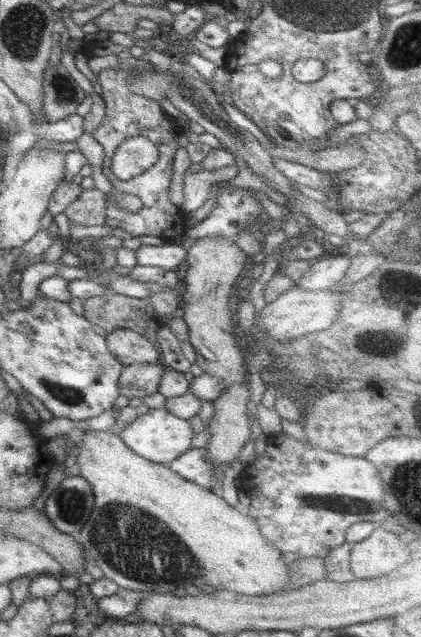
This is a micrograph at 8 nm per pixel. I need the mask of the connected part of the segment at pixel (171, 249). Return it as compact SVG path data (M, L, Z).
M180 244L141 245L135 253L136 265L154 267L162 271L177 271L185 263L186 249Z

